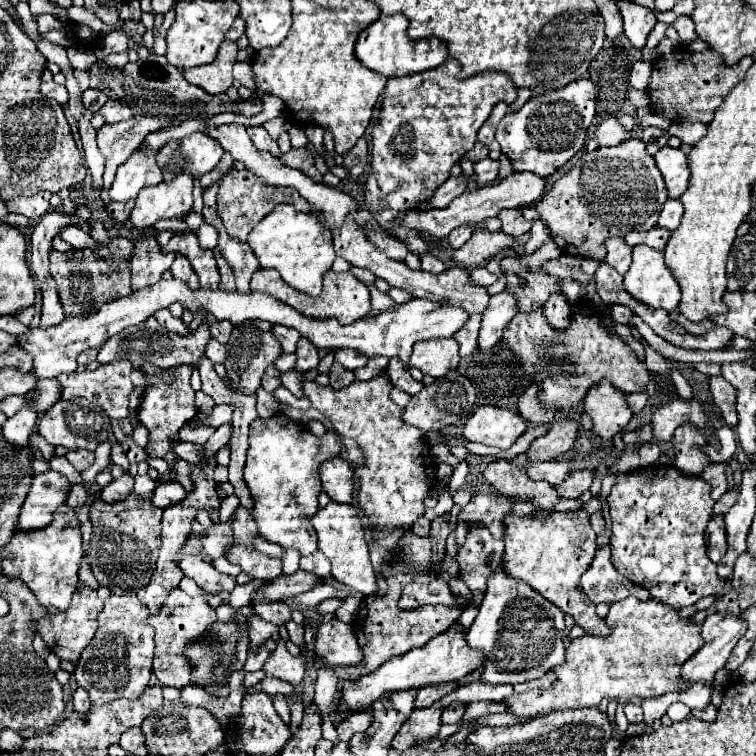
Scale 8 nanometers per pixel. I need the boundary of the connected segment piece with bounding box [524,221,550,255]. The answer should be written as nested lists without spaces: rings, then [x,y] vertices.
[[[538,221],[532,223],[530,239],[524,243],[524,247],[526,247],[526,253],[524,255],[530,255],[530,251],[534,251],[536,247],[540,247],[548,237],[550,237],[550,231],[548,231],[548,227],[544,223],[538,223]]]

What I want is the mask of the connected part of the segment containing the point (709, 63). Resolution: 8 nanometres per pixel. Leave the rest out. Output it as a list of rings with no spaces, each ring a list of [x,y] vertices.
[[[678,51],[670,55],[662,55],[652,63],[652,81],[648,85],[650,107],[656,115],[666,117],[670,121],[686,121],[698,119],[702,123],[712,121],[716,107],[724,101],[734,85],[744,79],[746,71],[754,63],[752,57],[742,57],[736,65],[724,65],[722,55],[716,51],[696,53],[696,51]]]

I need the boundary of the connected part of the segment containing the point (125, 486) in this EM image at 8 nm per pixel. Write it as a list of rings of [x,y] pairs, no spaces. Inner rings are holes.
[[[124,473],[118,479],[112,479],[104,489],[102,489],[102,501],[106,503],[116,503],[122,501],[126,495],[130,495],[134,489],[134,477],[130,473]]]

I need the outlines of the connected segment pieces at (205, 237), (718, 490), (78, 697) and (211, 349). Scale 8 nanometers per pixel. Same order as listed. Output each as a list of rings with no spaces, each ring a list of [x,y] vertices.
[[[200,225],[200,227],[196,229],[196,237],[198,237],[198,241],[200,241],[206,249],[214,249],[214,247],[218,245],[218,233],[216,233],[216,229],[214,229],[212,225]]]
[[[710,463],[708,469],[702,471],[702,479],[712,485],[712,499],[718,501],[726,493],[726,475],[724,475],[724,463]]]
[[[76,689],[72,701],[74,701],[74,711],[78,711],[78,713],[86,713],[90,709],[90,697],[88,697],[86,689]]]
[[[210,339],[206,357],[208,357],[212,363],[224,363],[224,361],[226,361],[226,351],[224,351],[224,347],[222,347],[220,343],[216,343],[216,341]]]

